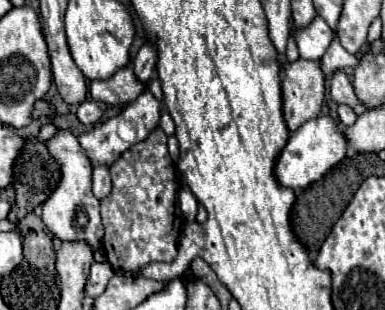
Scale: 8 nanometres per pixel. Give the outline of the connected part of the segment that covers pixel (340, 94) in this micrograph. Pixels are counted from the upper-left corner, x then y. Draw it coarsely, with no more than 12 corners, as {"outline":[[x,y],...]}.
{"outline":[[343,71],[331,79],[331,99],[349,105],[355,115],[367,111],[355,97],[353,85]]}

